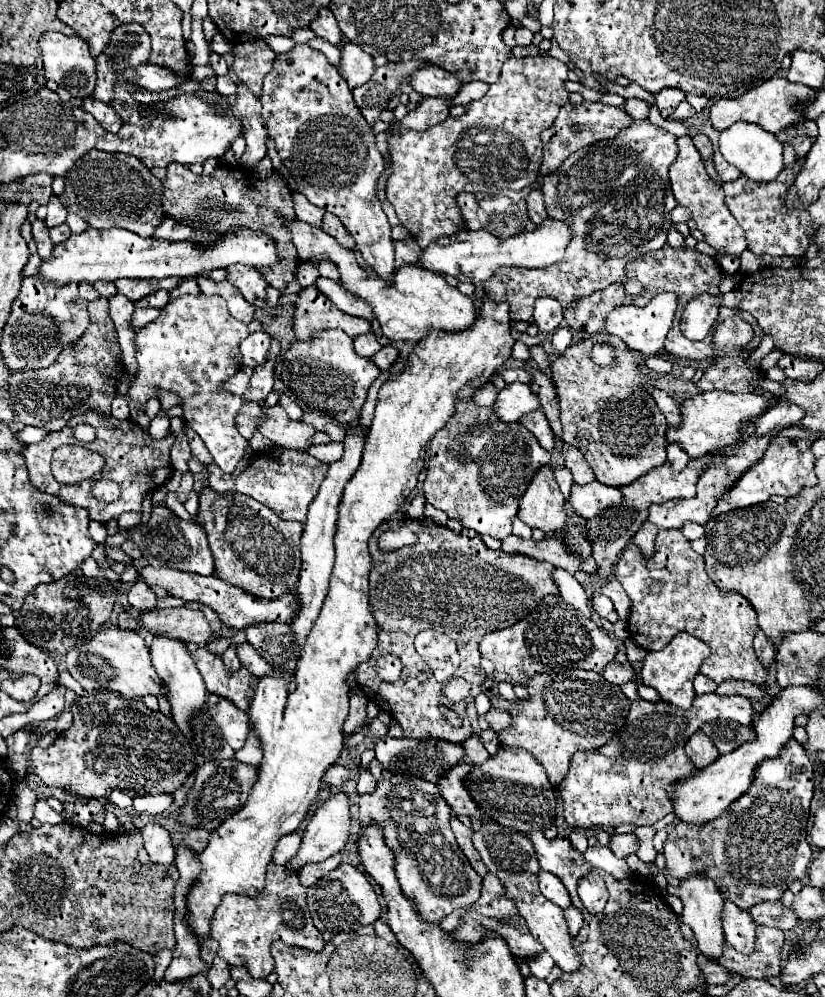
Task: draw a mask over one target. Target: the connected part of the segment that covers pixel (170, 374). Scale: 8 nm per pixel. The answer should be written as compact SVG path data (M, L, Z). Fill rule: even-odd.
M181 295L169 301L161 315L149 325L137 329L137 373L129 385L129 399L135 407L145 407L157 391L169 391L181 399L183 419L207 445L213 461L223 473L233 473L241 461L247 439L241 437L235 425L235 417L243 405L243 397L223 389L223 383L231 379L241 365L239 343L249 337L247 325L237 321L223 297L217 295Z

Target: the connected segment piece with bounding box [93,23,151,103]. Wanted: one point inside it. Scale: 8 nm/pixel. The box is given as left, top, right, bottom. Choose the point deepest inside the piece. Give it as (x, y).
(129, 45)

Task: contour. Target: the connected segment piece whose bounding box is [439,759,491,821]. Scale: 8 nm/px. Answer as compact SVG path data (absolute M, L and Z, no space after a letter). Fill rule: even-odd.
M469 759L461 761L453 771L449 771L441 781L439 781L439 791L453 809L455 815L467 815L467 817L477 817L483 821L491 821L481 813L481 807L469 797L469 791L465 789L465 777L471 773L473 765Z

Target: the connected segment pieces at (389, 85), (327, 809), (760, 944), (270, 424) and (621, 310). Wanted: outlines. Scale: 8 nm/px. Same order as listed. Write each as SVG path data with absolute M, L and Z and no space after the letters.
M397 61L397 63L387 63L387 65L383 65L383 67L377 67L377 69L375 69L375 73L373 73L373 77L371 77L365 85L359 85L357 89L353 89L355 103L357 103L359 111L361 111L361 115L365 117L365 121L367 121L369 125L375 125L375 123L379 121L381 111L383 111L383 109L387 109L389 101L395 97L395 91L399 91L399 87L401 87L401 85L407 85L407 83L409 83L409 73L415 73L415 69L423 69L425 65L429 65L429 63L425 63L425 61Z
M343 791L333 793L325 803L319 803L315 813L311 815L305 833L303 833L303 843L301 849L297 851L297 855L293 857L293 861L289 863L289 871L299 871L303 865L307 863L319 863L329 859L333 853L341 851L347 841L349 841L349 827L351 827L351 817L349 817L349 797Z
M757 925L757 941L753 953L737 953L729 943L725 943L725 953L717 957L717 965L730 973L739 973L744 979L770 979L781 973L781 947L783 931L771 929L767 925Z
M265 405L265 415L267 419L259 425L259 433L271 439L273 445L295 451L307 451L309 447L313 447L311 439L315 435L315 429L311 425L303 421L291 421L279 405Z
M661 293L655 295L645 307L635 307L635 305L621 305L615 307L607 319L605 319L605 333L609 335L617 335L619 339L623 339L633 351L645 355L645 357L653 357L663 349L667 331L673 323L673 315L677 309L677 293Z

